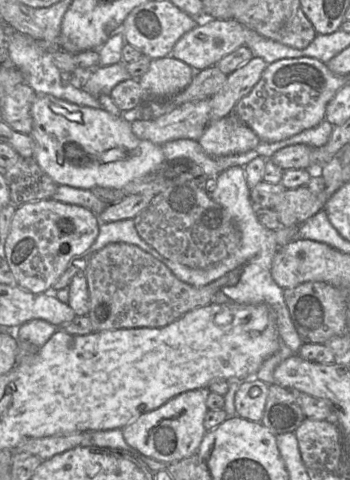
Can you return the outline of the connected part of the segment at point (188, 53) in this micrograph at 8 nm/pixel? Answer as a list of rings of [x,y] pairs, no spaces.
[[[199,19],[199,24],[186,32],[174,45],[170,56],[188,64],[195,72],[214,66],[224,56],[249,41],[250,32],[236,20]]]

